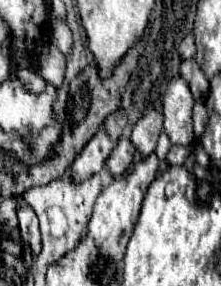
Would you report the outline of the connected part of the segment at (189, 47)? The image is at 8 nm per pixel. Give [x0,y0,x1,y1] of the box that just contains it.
[179,32,195,58]

